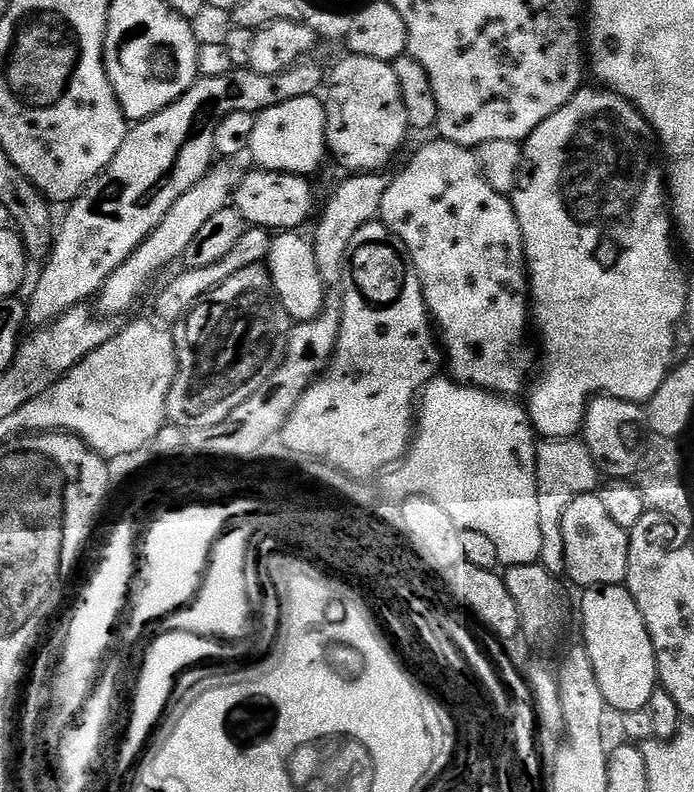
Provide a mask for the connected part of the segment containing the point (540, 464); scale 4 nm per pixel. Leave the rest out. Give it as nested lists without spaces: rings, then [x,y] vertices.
[[[544,440],[536,447],[536,485],[538,486],[538,526],[541,527],[542,554],[539,563],[561,577],[565,571],[565,547],[562,543],[562,514],[574,497],[595,493],[599,487],[597,466],[583,441]]]

